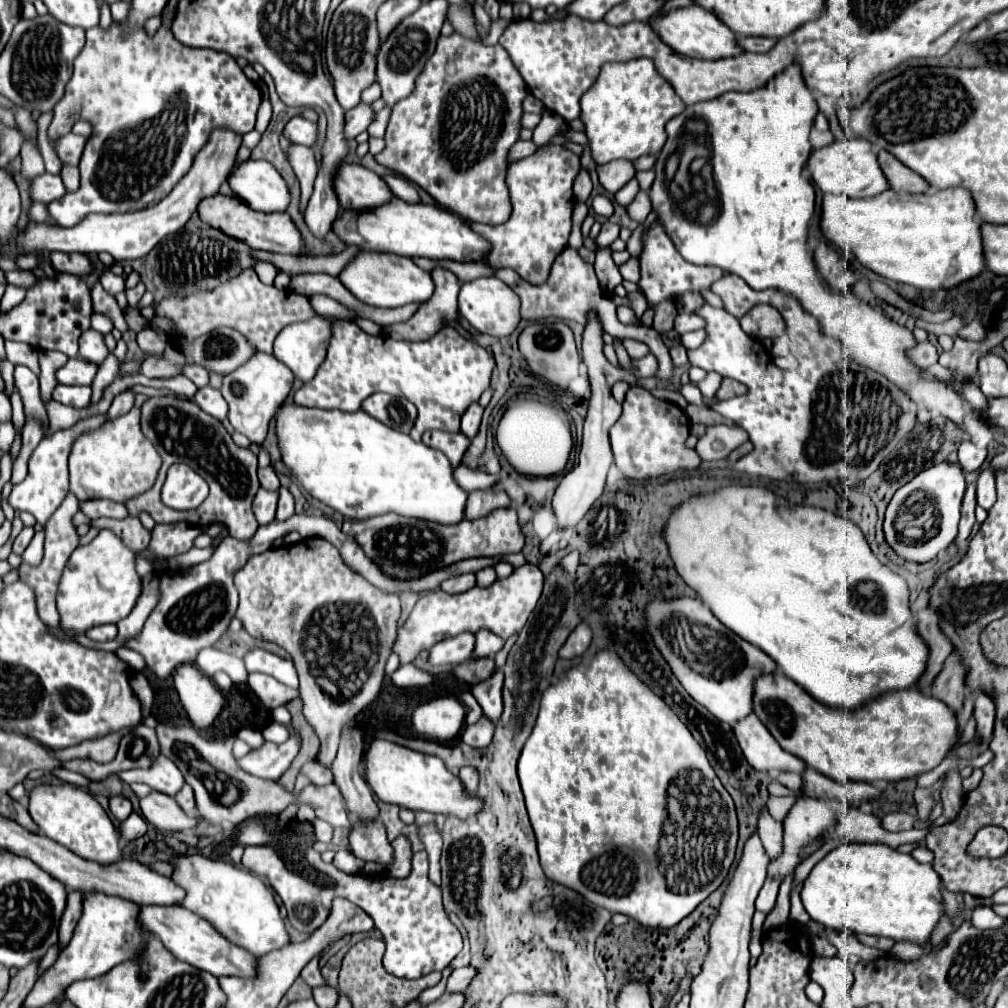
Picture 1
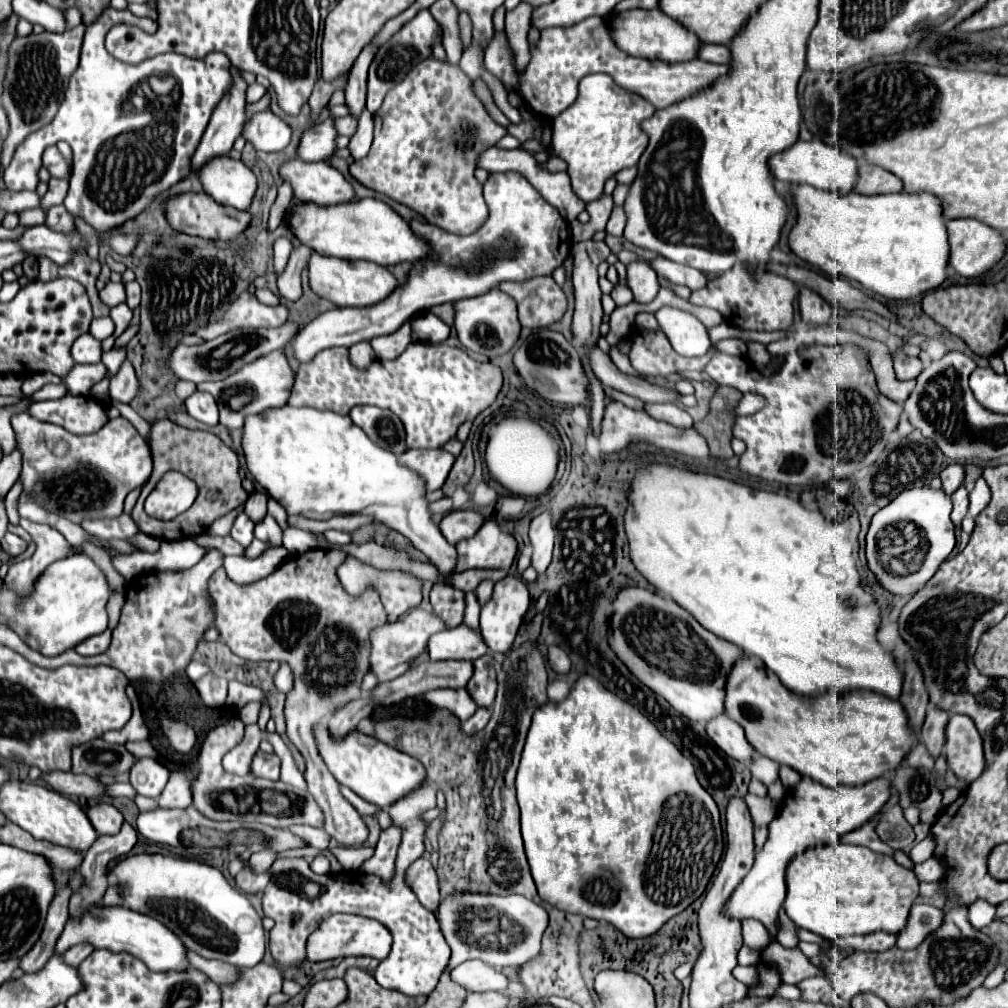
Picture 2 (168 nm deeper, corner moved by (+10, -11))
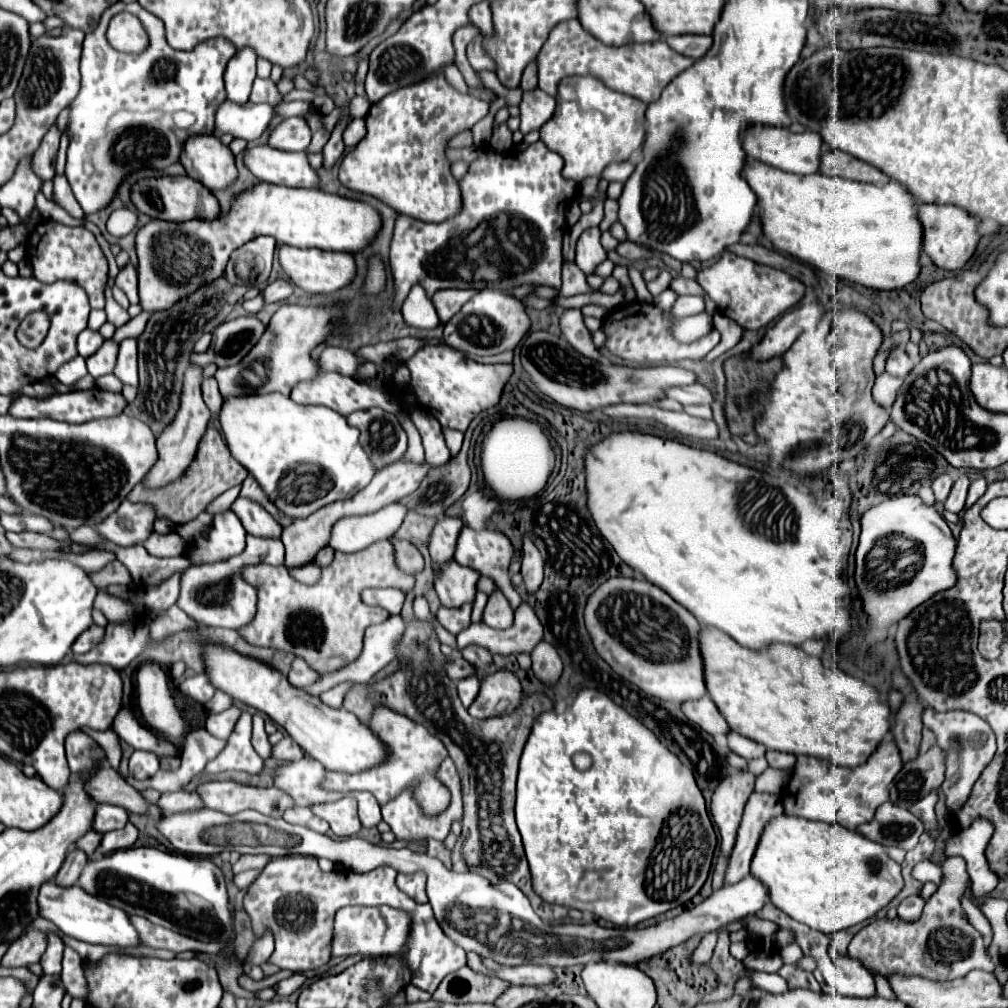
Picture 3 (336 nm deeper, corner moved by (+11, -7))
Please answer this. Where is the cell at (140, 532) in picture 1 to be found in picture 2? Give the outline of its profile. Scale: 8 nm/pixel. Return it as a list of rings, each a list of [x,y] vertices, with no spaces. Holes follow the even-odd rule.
[[[138,533],[134,539],[130,539],[132,543],[136,543],[142,551],[158,551],[158,547],[160,547],[160,539],[156,539],[156,537],[148,537],[148,535],[144,535],[144,533]]]

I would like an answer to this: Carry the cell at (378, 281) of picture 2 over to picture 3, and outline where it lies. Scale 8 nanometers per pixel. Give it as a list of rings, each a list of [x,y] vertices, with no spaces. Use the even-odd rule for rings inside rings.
[[[283,245],[279,251],[279,261],[289,279],[307,293],[335,293],[349,287],[357,275],[357,265],[351,253],[327,253],[321,249],[297,249]]]

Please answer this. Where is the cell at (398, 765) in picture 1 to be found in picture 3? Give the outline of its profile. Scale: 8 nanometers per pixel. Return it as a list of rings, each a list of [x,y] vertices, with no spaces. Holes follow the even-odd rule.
[[[219,645],[205,647],[205,665],[211,683],[263,713],[267,713],[277,725],[281,725],[315,761],[319,761],[329,771],[339,773],[363,773],[365,769],[373,769],[383,765],[391,751],[389,747],[371,731],[363,721],[359,721],[353,713],[345,709],[331,709],[319,701],[319,697],[311,697],[301,689],[293,687],[279,671],[263,665],[261,661],[243,657],[231,649]]]

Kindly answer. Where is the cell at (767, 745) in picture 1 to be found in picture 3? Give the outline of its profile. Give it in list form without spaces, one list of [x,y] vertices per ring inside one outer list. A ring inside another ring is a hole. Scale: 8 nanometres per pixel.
[[[703,697],[699,701],[689,701],[687,705],[681,705],[691,721],[695,721],[701,729],[705,729],[715,739],[725,739],[729,733],[729,725],[725,717],[719,713],[717,705],[711,697]]]

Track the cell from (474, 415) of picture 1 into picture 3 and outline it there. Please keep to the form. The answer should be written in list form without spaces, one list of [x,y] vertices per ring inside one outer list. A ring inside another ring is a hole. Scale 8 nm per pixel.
[[[427,409],[411,411],[411,421],[415,423],[415,427],[423,439],[425,461],[431,461],[431,465],[435,465],[435,467],[447,463],[451,459],[451,453],[445,445],[445,437],[443,437],[443,429],[441,429],[439,421],[435,421],[435,417],[427,417]]]

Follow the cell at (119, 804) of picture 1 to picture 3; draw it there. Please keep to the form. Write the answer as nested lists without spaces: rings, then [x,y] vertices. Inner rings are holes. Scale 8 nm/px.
[[[109,803],[95,805],[95,819],[93,819],[93,831],[107,833],[113,829],[123,829],[123,825],[129,821],[129,815],[123,807],[115,807]]]

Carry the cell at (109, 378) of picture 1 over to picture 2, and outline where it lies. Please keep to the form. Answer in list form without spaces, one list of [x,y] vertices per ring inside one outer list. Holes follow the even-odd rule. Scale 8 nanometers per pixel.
[[[112,347],[110,351],[106,351],[106,353],[102,355],[102,363],[108,367],[110,375],[114,375],[114,373],[120,369],[122,361],[126,359],[126,353],[124,353],[124,349],[126,349],[126,347]]]

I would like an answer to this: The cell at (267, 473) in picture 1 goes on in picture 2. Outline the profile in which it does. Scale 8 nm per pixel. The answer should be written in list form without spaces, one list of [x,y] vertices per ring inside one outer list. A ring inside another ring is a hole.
[[[264,491],[252,493],[244,503],[244,513],[248,513],[248,517],[254,523],[260,523],[266,517],[266,493]]]

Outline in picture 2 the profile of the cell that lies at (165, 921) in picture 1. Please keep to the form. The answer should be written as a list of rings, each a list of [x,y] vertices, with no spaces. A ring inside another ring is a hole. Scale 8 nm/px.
[[[92,905],[88,909],[88,917],[84,921],[66,921],[66,927],[56,943],[56,951],[62,955],[74,945],[90,943],[94,949],[112,949],[112,951],[124,951],[140,957],[148,969],[152,971],[184,971],[190,969],[190,963],[186,959],[186,947],[180,943],[180,939],[164,927],[160,921],[146,917],[142,913],[130,911],[128,907],[106,907],[106,905]]]

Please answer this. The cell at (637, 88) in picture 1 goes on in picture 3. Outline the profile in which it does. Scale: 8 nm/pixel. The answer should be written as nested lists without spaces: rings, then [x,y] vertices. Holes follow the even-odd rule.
[[[593,75],[565,77],[559,83],[557,109],[541,127],[541,141],[565,159],[565,179],[581,183],[587,177],[601,177],[609,163],[629,161],[631,155],[643,147],[645,109],[647,105],[643,101],[609,89]]]

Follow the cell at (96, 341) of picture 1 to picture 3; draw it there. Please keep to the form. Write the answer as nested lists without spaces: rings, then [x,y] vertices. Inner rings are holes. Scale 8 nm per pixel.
[[[85,329],[79,339],[77,339],[77,351],[81,357],[91,357],[101,345],[103,345],[103,337],[97,333],[97,331],[91,331],[91,329]]]

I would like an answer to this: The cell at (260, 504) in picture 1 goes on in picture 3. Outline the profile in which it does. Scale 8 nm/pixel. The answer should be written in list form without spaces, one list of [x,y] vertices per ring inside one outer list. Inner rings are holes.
[[[231,511],[217,513],[209,535],[195,541],[189,547],[187,555],[195,563],[215,563],[221,559],[229,559],[245,549],[245,535],[247,531],[243,529],[235,513]]]

